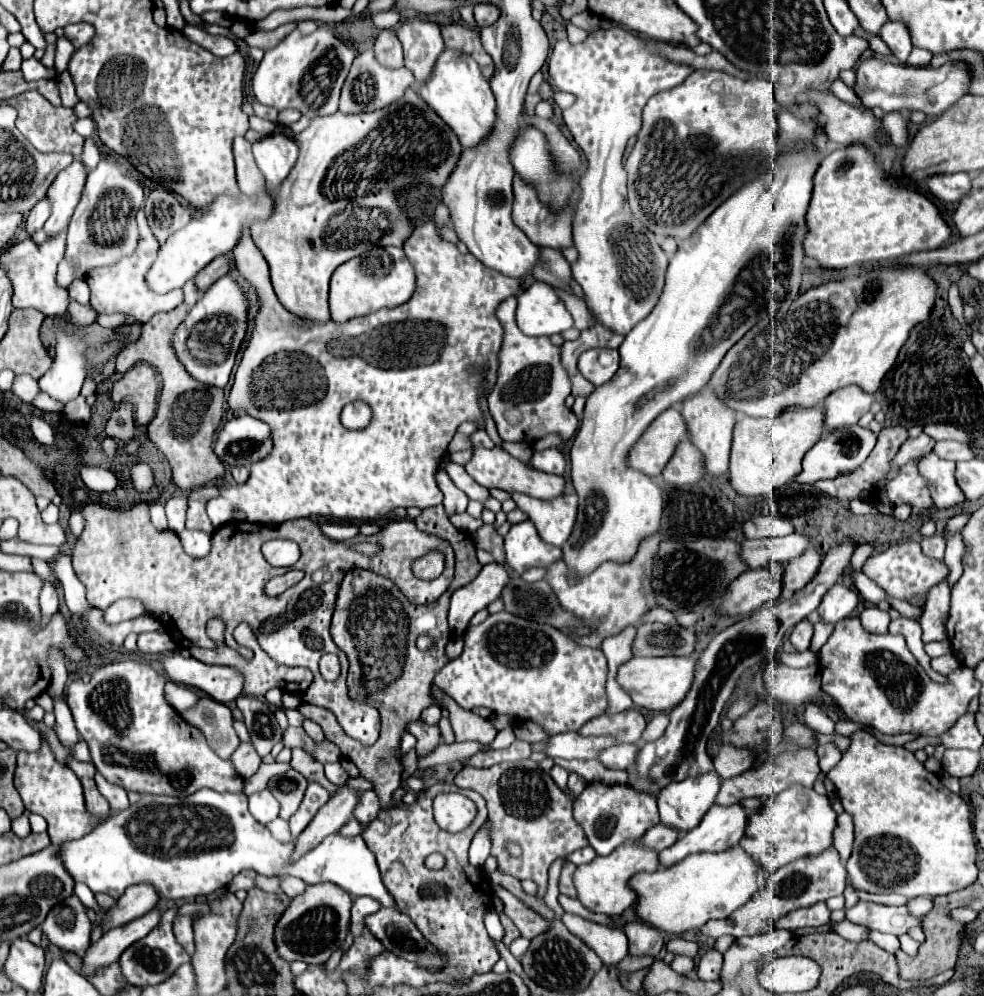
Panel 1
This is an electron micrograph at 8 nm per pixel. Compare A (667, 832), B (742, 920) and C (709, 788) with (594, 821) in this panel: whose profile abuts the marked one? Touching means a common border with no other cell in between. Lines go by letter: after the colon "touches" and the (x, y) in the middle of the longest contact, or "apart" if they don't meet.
A: touches (650, 828)
B: apart
C: touches (658, 810)

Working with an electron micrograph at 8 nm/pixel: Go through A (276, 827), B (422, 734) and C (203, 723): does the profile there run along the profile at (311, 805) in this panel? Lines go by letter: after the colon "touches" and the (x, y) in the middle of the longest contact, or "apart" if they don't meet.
A: touches (289, 829)
B: apart
C: apart

